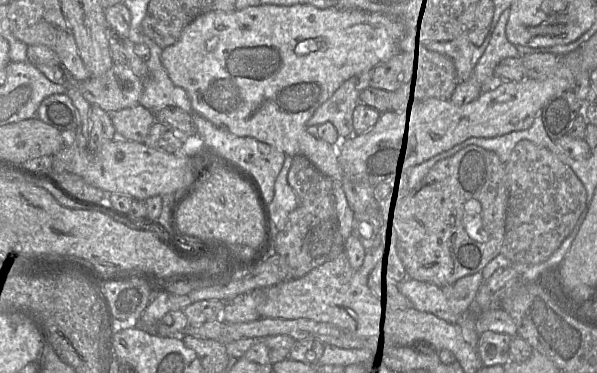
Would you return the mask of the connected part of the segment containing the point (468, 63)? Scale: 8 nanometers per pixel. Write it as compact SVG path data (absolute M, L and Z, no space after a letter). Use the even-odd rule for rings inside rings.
M452 40L427 44L432 50L452 59L459 81L469 79L486 46L477 46L470 40Z

